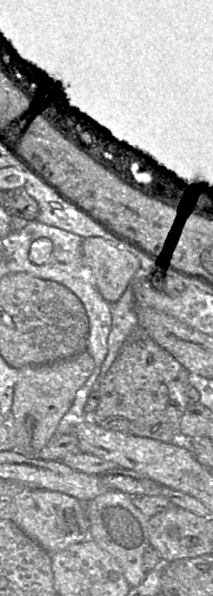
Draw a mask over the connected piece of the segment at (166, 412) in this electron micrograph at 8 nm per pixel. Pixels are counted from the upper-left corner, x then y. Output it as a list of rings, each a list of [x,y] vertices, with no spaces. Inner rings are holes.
[[[137,326],[123,342],[115,361],[100,384],[100,401],[91,420],[104,429],[146,437],[162,442],[180,441],[180,421],[189,407],[190,372],[168,351],[159,346],[149,333]]]

